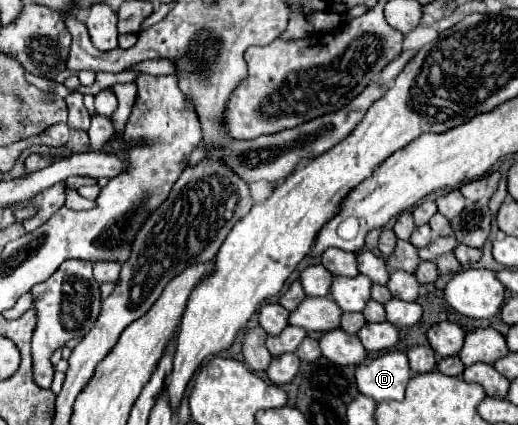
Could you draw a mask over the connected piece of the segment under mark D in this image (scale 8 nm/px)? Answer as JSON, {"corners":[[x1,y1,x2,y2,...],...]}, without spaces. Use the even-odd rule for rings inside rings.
{"corners":[[401,350,385,352,355,368,355,382,359,392,367,394,375,402,401,400,409,378,409,362]]}

